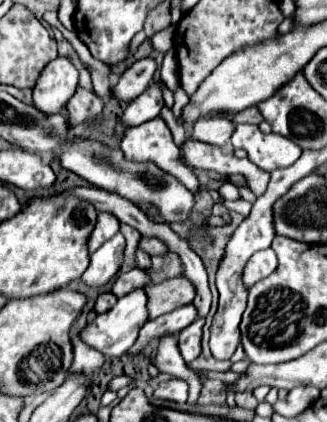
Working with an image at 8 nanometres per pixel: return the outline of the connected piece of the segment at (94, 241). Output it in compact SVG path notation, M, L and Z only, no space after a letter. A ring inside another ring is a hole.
M100 213L98 221L94 225L94 231L88 239L88 253L94 253L104 241L112 239L120 229L120 221L112 213Z

